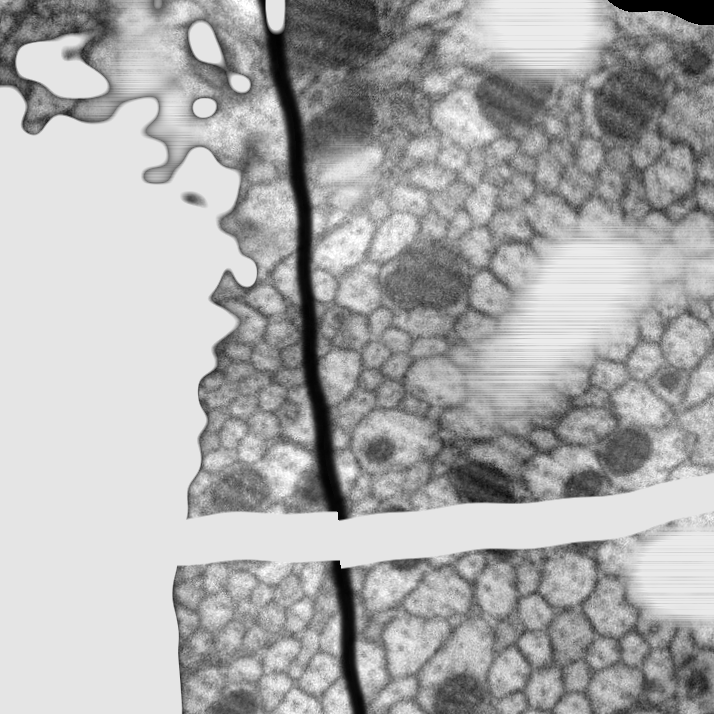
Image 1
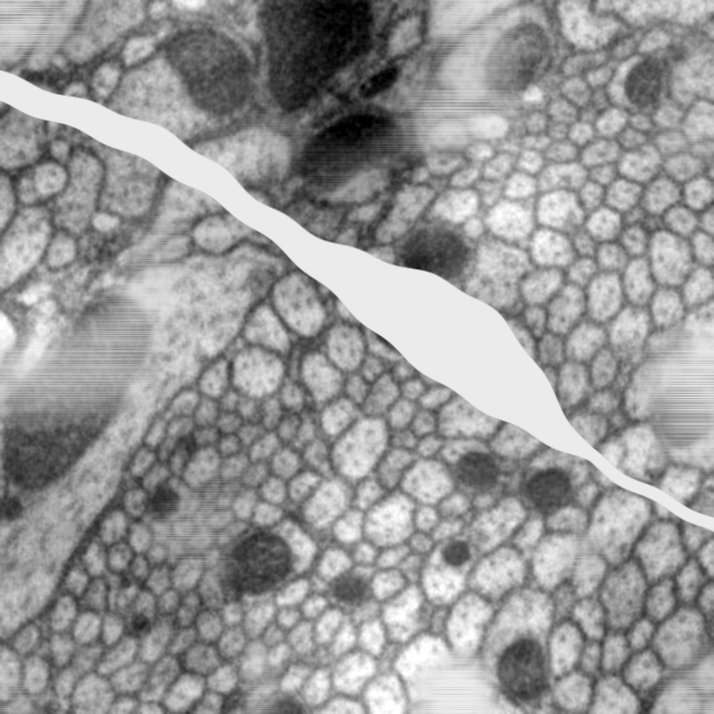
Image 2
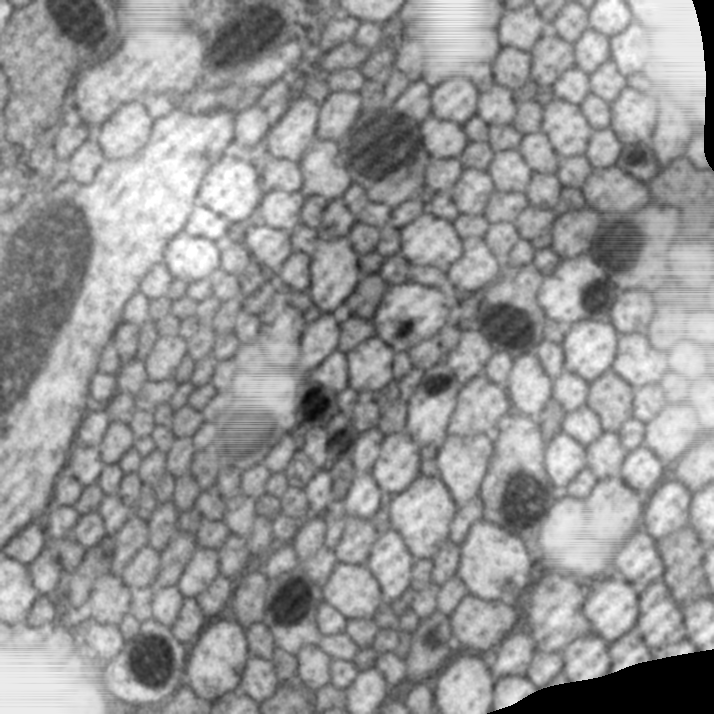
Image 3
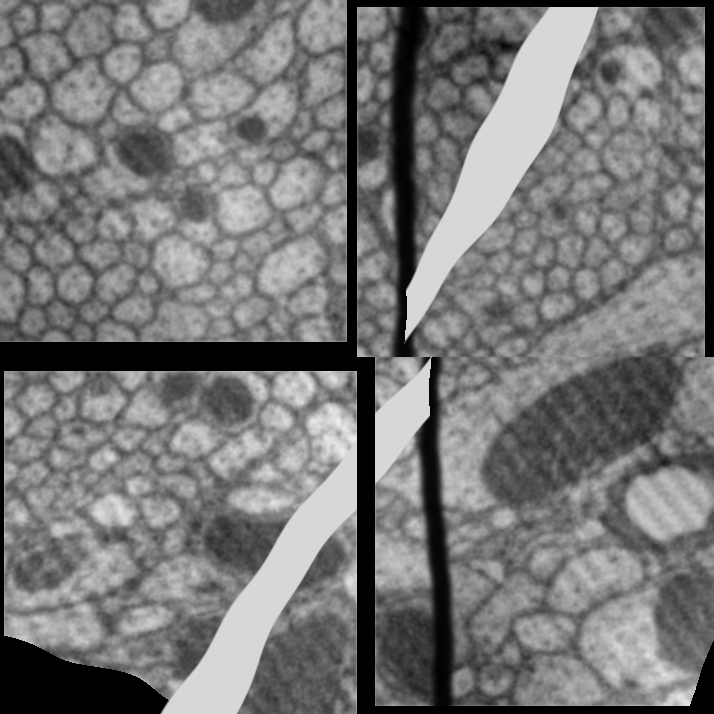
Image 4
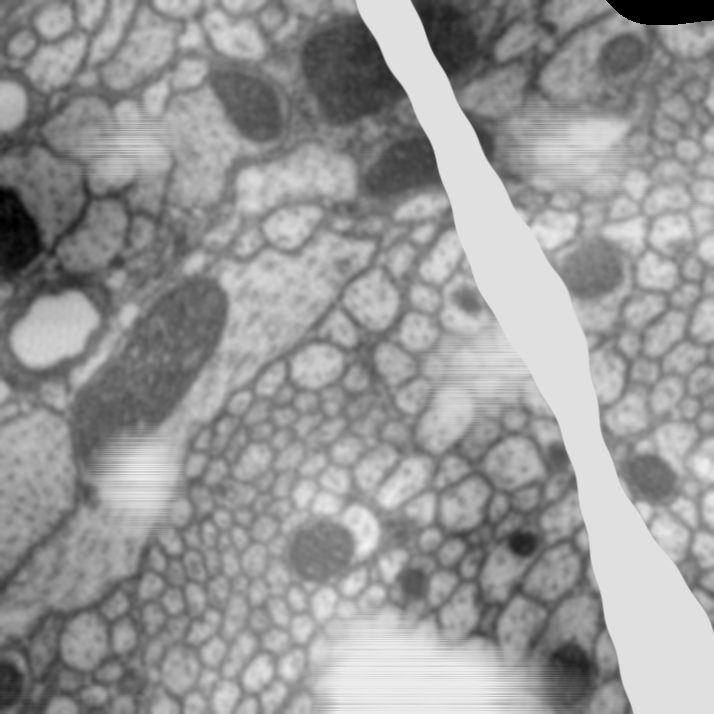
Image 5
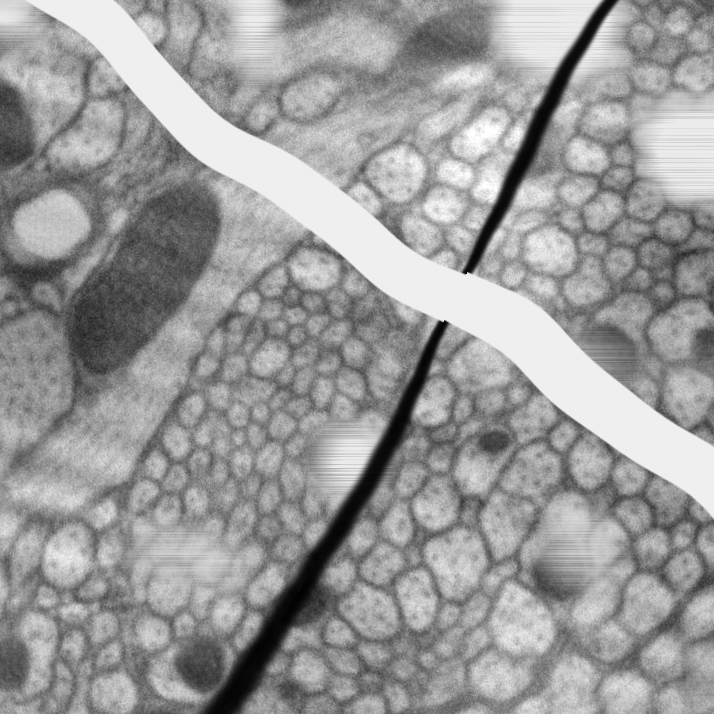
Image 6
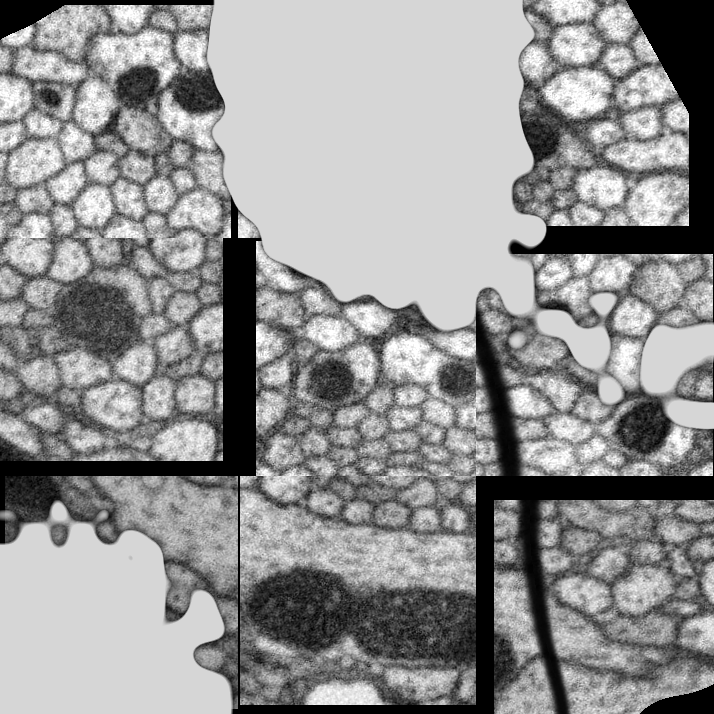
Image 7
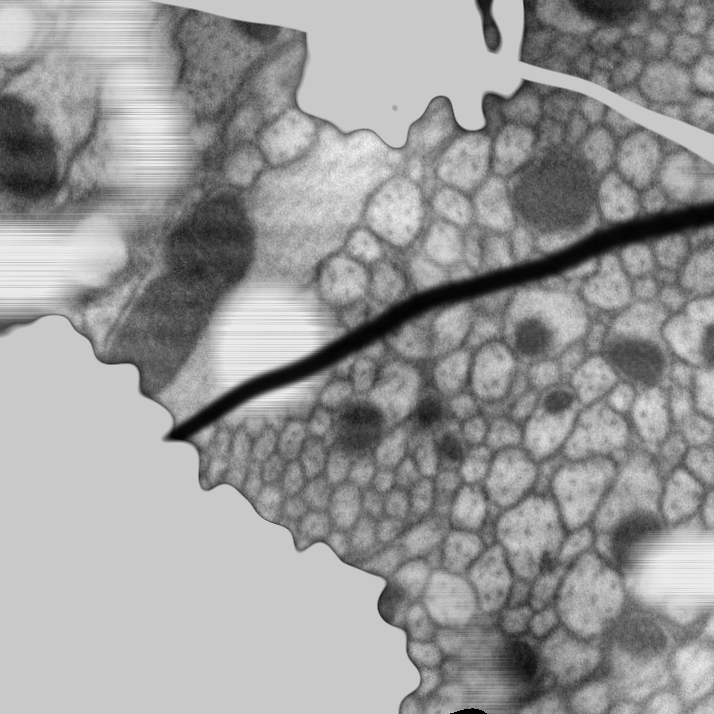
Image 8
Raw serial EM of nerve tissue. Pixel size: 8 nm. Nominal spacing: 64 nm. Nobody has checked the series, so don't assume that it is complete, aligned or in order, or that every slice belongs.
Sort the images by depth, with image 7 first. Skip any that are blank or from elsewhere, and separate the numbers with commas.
7, 8, 1, 3, 6, 5, 4, 2

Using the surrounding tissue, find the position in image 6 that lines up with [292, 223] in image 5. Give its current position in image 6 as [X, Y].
[313, 95]

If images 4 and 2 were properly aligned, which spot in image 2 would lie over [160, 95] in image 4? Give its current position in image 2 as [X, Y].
[547, 553]

